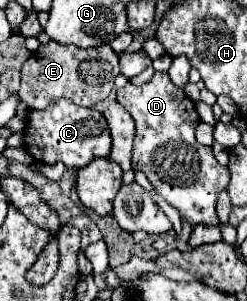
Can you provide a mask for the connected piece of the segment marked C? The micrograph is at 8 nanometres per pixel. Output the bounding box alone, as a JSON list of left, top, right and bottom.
[24,99,110,171]

